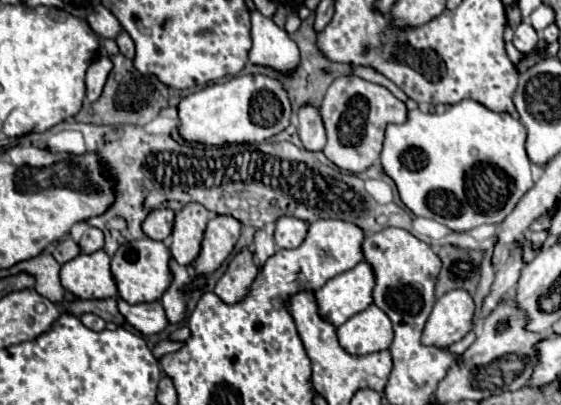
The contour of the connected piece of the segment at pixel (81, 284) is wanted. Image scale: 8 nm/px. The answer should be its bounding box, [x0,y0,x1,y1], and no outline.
[61,249,117,299]

